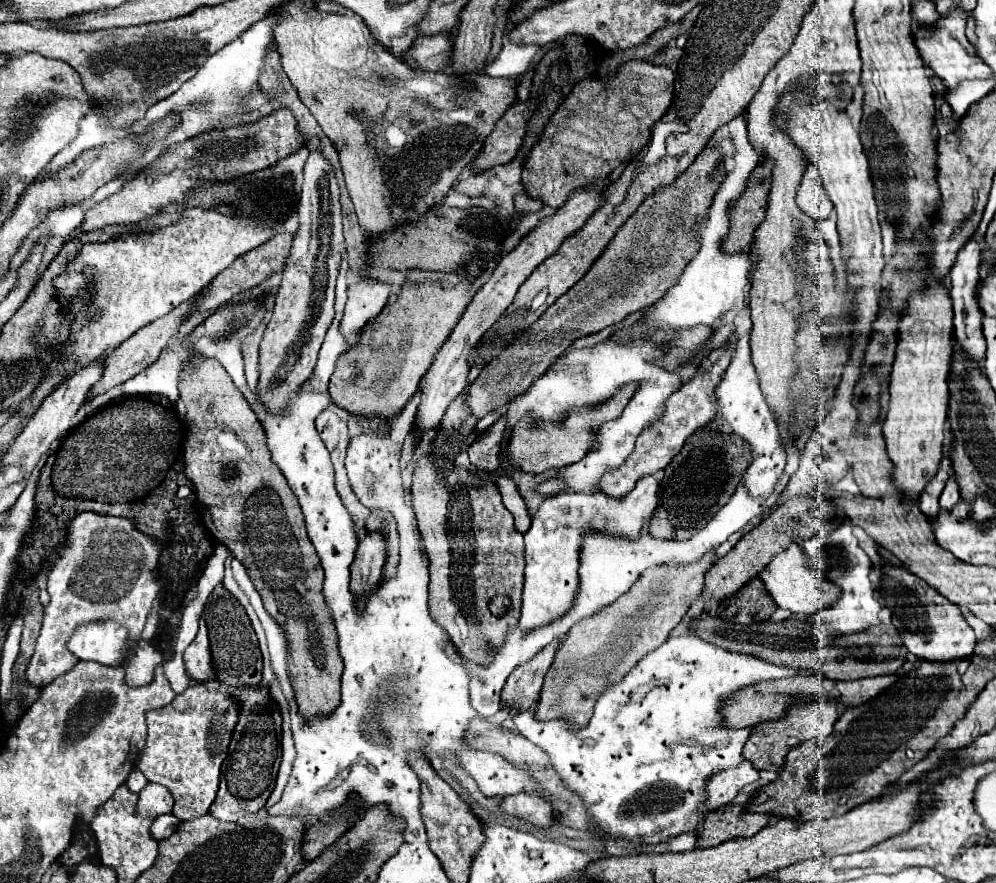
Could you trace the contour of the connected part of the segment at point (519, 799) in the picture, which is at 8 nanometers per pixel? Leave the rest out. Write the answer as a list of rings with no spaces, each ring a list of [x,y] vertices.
[[[516,793],[516,795],[508,795],[502,799],[502,811],[520,819],[526,819],[534,825],[540,827],[548,827],[554,819],[554,807],[538,795],[532,793]]]

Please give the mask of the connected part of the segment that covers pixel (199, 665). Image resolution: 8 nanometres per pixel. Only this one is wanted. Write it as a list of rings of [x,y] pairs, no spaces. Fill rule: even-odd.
[[[200,623],[200,631],[196,635],[196,639],[186,647],[184,651],[184,665],[186,671],[190,675],[192,681],[196,683],[204,683],[208,679],[214,679],[214,671],[212,671],[212,661],[210,661],[210,651],[202,651],[208,649],[208,631],[206,631],[206,623]]]

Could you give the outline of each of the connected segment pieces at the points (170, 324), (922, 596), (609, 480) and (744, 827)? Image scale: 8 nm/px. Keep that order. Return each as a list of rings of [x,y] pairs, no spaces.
[[[190,299],[190,301],[182,303],[182,305],[178,305],[178,307],[172,309],[166,317],[160,317],[160,319],[152,321],[150,325],[142,327],[142,329],[136,331],[132,337],[128,337],[122,345],[118,345],[118,347],[108,355],[108,365],[104,367],[104,377],[100,377],[100,381],[92,387],[92,393],[88,393],[88,399],[106,393],[108,389],[112,389],[112,387],[116,387],[116,385],[128,381],[130,377],[138,375],[138,373],[144,371],[148,365],[152,365],[152,363],[158,359],[160,351],[168,345],[170,337],[176,335],[178,327],[180,327],[182,321],[184,321],[184,315],[190,311],[190,303],[192,303],[192,301],[194,301],[194,299]]]
[[[892,573],[892,577],[884,575],[880,591],[884,593],[884,605],[894,609],[892,621],[902,631],[900,637],[912,655],[916,655],[922,661],[938,663],[972,657],[976,647],[972,627],[966,623],[956,605],[952,605],[932,587],[928,587],[922,579],[918,579],[912,573]]]
[[[732,333],[722,347],[712,349],[712,353],[708,353],[708,361],[704,361],[704,365],[700,365],[700,369],[696,369],[694,377],[690,381],[686,381],[664,403],[664,413],[662,413],[660,421],[654,421],[652,425],[648,425],[648,429],[644,429],[644,433],[640,433],[640,437],[636,441],[636,447],[626,457],[626,461],[620,467],[604,473],[604,477],[600,479],[600,485],[598,485],[602,493],[606,493],[614,499],[620,499],[620,497],[628,495],[642,475],[662,471],[672,461],[672,457],[676,457],[676,453],[680,453],[684,441],[700,425],[704,425],[704,423],[708,423],[716,417],[716,405],[712,405],[712,389],[720,383],[722,375],[730,365],[734,349],[736,349],[736,341],[738,341],[738,337]]]
[[[722,805],[704,817],[702,833],[698,833],[698,847],[714,847],[736,837],[752,837],[766,827],[772,815],[746,813],[744,807]]]

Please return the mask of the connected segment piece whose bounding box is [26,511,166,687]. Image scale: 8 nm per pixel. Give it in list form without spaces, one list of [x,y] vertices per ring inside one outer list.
[[[84,511],[70,521],[66,543],[48,575],[50,603],[44,609],[44,625],[36,641],[26,677],[32,685],[44,687],[76,665],[76,657],[66,649],[74,629],[88,621],[120,621],[134,641],[140,639],[146,615],[160,593],[158,559],[166,539],[154,539],[136,529],[136,521]]]

